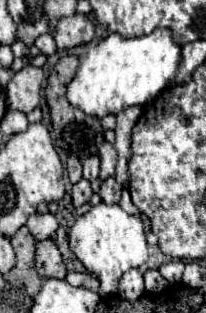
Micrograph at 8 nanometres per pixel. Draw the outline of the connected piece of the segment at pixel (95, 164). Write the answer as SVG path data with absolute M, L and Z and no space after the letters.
M88 156L84 160L84 178L86 180L96 180L100 172L100 158L98 156Z

